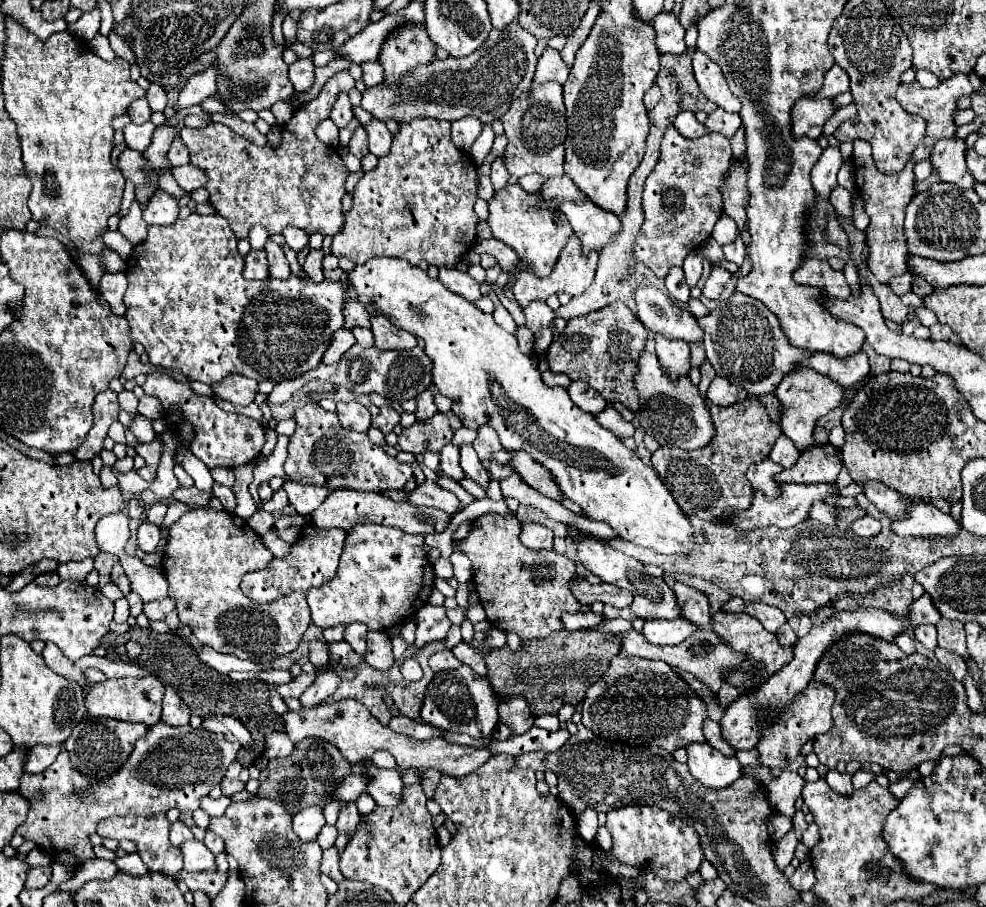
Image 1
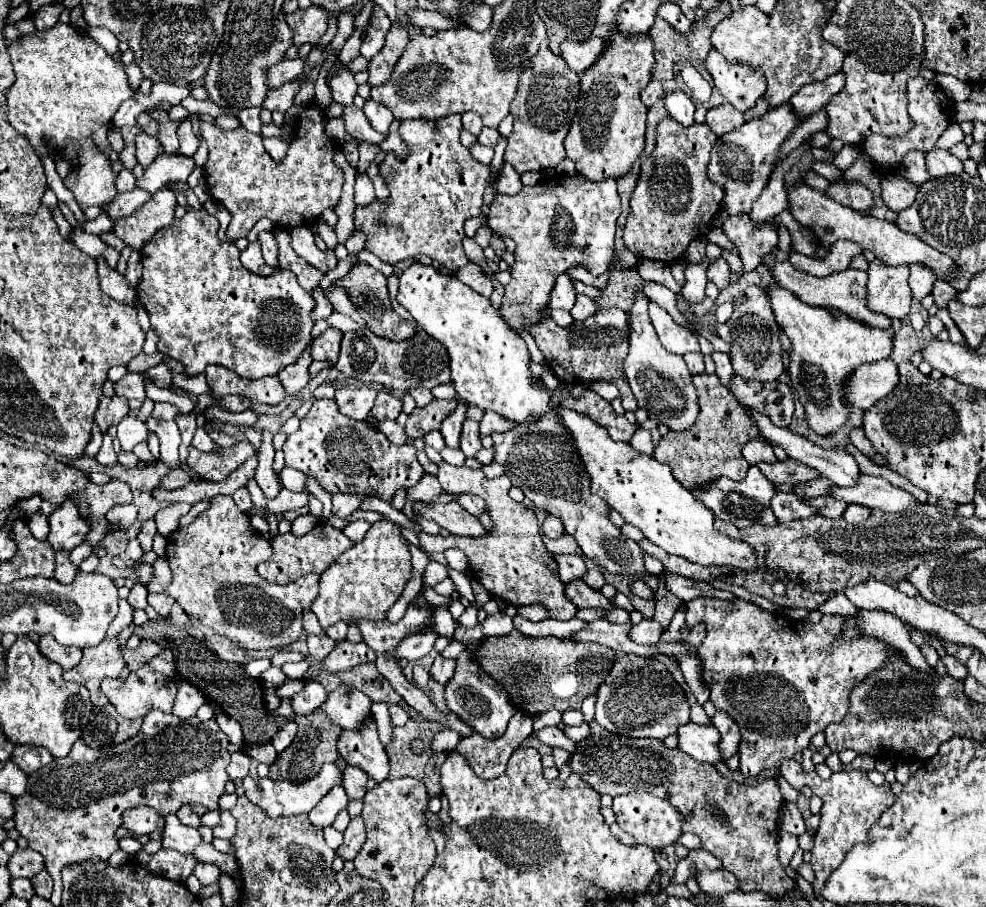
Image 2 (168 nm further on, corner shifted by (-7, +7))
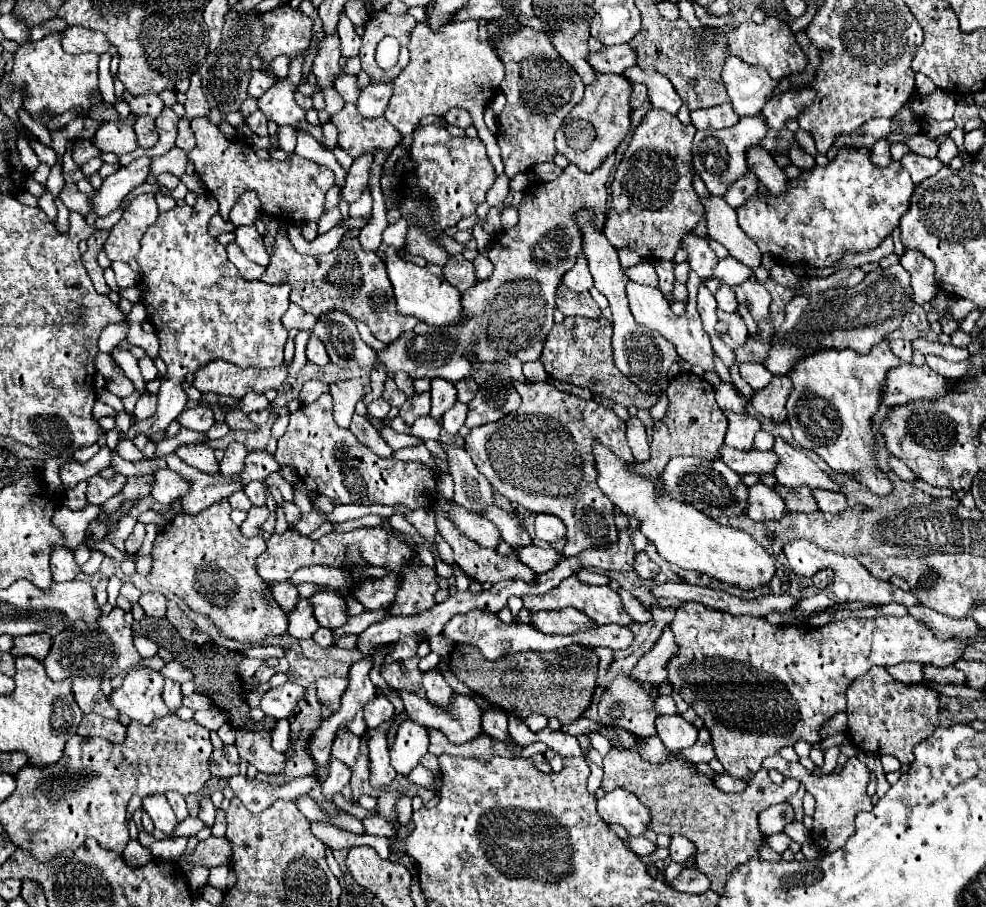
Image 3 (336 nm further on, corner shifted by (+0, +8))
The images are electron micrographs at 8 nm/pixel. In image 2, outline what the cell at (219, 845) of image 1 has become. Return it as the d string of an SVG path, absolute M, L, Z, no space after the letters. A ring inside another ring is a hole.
M222 812L222 820L220 820L220 824L212 832L214 832L214 838L230 840L234 836L234 830L236 830L236 820L232 818L230 812Z

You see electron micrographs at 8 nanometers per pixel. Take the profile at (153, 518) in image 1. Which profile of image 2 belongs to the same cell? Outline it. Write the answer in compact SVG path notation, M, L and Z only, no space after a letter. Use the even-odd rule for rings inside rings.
M170 504L168 508L162 508L156 512L154 520L156 520L156 526L158 526L158 532L162 536L168 536L170 532L174 532L178 528L178 520L188 514L190 510L190 504Z

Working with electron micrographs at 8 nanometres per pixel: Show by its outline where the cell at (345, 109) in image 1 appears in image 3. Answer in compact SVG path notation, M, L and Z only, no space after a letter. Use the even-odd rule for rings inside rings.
M337 31L331 33L331 35L325 35L321 47L319 47L319 53L315 57L315 63L313 63L313 73L317 77L317 85L319 87L327 87L327 85L333 85L337 75L341 73L341 67L339 67L339 35Z

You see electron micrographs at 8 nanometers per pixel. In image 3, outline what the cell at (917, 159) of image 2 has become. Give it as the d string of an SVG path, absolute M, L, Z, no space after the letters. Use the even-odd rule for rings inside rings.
M843 145L837 149L837 157L825 167L811 167L809 171L801 169L797 179L787 181L787 189L781 195L751 195L743 207L737 209L739 227L745 235L755 241L761 253L769 253L777 263L783 265L801 265L801 267L835 267L845 253L861 253L875 249L885 237L899 227L899 219L907 213L913 181L909 173L901 167L899 161L891 161L889 167L881 169L869 159L869 149Z

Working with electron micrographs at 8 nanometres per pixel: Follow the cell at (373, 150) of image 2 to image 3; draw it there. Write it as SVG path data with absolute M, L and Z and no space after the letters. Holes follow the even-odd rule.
M365 155L365 159L355 159L351 171L347 173L345 185L341 189L341 199L345 199L347 203L353 203L355 199L361 197L361 191L367 187L369 183L369 169L371 169L373 159L369 159L369 155Z

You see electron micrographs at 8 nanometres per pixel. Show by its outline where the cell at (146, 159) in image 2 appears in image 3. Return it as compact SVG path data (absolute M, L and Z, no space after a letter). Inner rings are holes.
M149 115L137 119L135 133L137 133L137 139L139 139L141 147L153 147L157 143L157 139L159 139L157 131L155 131L155 119L149 117Z

